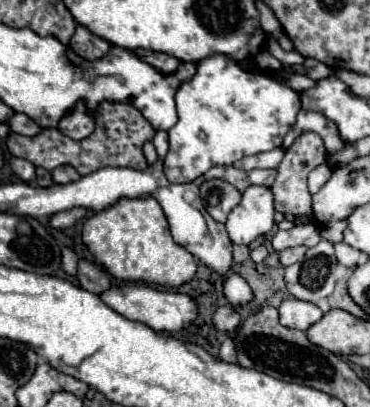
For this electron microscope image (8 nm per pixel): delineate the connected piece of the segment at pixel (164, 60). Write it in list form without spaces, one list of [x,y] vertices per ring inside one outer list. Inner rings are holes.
[[[149,53],[143,57],[147,63],[151,63],[153,67],[157,67],[161,73],[171,73],[177,69],[179,61],[171,55],[165,55],[165,53]]]

